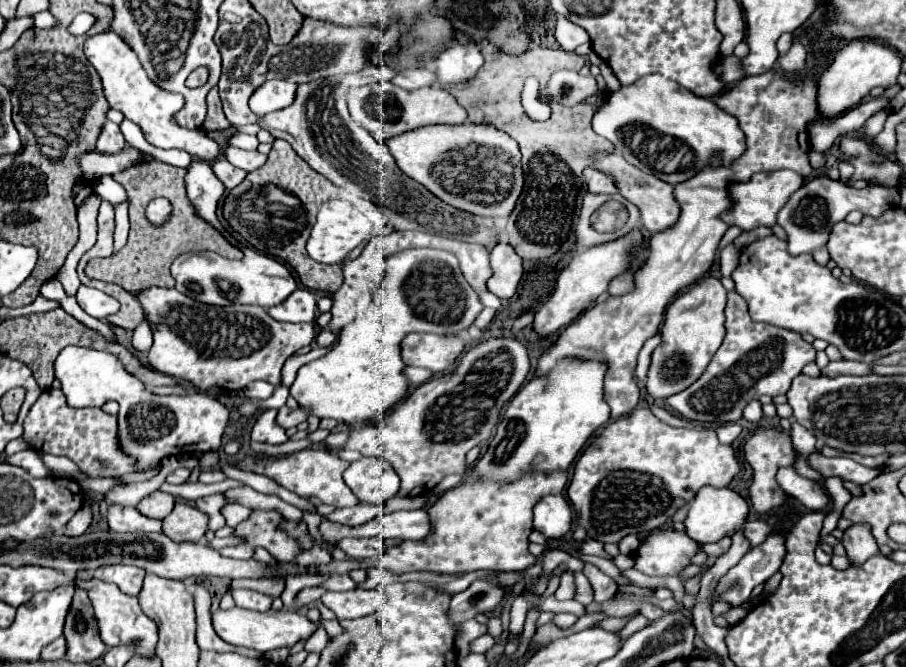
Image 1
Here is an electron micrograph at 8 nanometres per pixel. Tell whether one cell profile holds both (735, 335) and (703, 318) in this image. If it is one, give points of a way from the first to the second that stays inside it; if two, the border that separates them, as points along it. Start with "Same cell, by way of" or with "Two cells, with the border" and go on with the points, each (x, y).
Two cells, with the border (699, 378), (710, 365), (725, 336), (724, 322), (727, 293)

